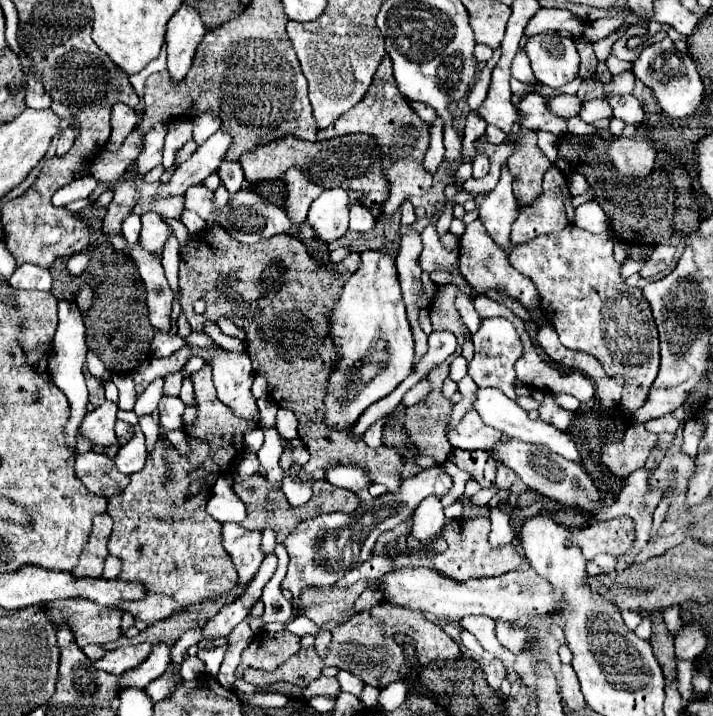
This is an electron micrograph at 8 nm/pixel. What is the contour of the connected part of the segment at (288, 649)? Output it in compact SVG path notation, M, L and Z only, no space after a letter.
M282 629L278 633L256 635L252 643L242 651L242 663L236 669L236 677L242 677L246 667L274 671L298 649L300 649L300 637L290 633L288 629Z

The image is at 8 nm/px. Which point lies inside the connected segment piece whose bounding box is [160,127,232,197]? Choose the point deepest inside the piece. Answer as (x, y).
(209, 155)

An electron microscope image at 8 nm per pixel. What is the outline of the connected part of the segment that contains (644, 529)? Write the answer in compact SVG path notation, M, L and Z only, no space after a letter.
M645 468L632 472L626 478L616 503L610 507L602 507L594 514L597 521L607 521L626 515L636 521L636 541L624 555L616 559L616 569L626 569L628 565L632 565L650 540L652 511L656 509L662 497L654 497L654 493L648 489L648 477L649 472Z

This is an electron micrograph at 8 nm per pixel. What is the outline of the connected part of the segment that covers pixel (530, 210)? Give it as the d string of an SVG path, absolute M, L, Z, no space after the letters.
M552 165L542 183L542 193L526 207L518 207L518 217L512 223L512 233L510 233L510 243L512 245L522 245L530 239L536 239L538 235L548 235L548 233L558 233L566 229L574 219L574 205L572 205L572 193L568 189L568 181L562 175L562 171Z

